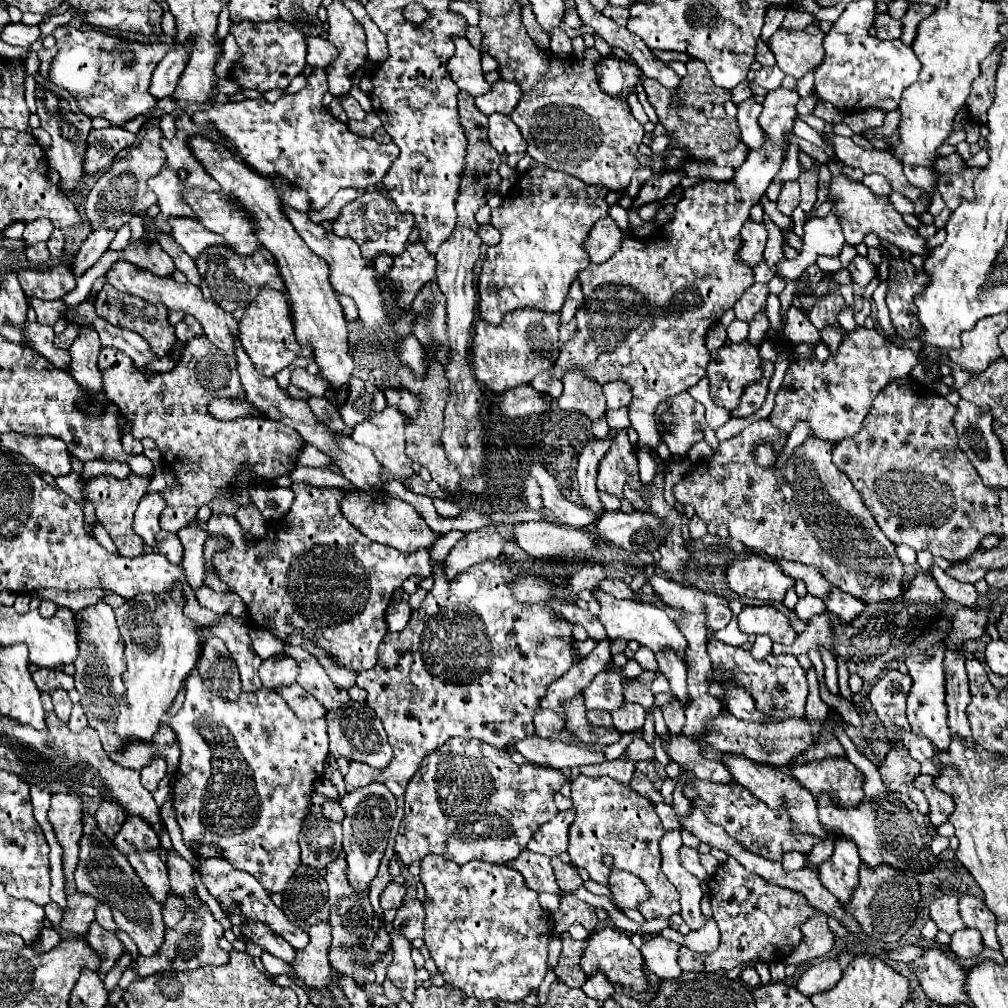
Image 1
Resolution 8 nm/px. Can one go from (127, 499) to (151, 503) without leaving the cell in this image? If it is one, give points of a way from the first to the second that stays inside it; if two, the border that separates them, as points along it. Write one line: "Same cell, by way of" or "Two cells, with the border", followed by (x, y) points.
Two cells, with the border (147, 493), (138, 504), (133, 519), (134, 532), (144, 541), (147, 549)

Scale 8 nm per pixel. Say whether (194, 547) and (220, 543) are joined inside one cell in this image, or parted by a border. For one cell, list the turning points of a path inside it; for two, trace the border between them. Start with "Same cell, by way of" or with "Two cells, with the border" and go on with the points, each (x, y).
Two cells, with the border (206, 574), (204, 548), (208, 536)

